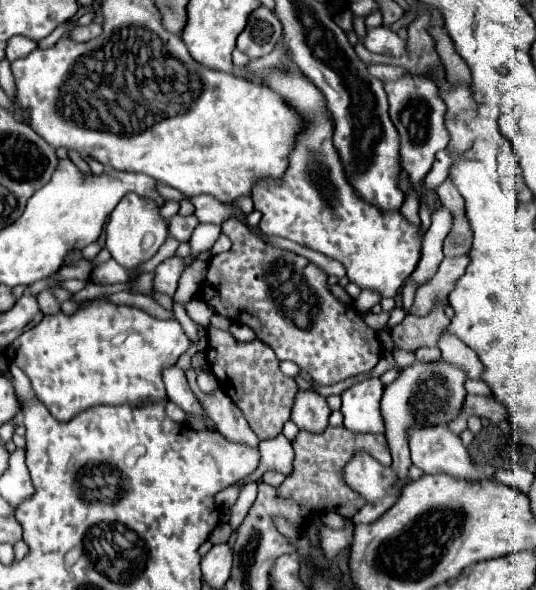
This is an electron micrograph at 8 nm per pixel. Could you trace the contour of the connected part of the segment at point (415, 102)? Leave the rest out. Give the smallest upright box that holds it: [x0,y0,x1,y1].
[385,74,451,188]

